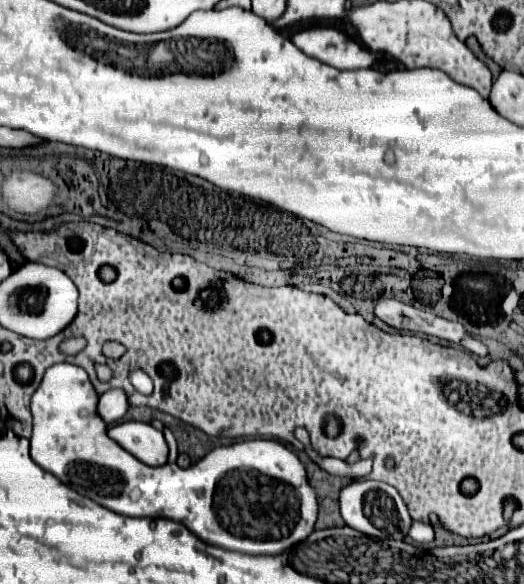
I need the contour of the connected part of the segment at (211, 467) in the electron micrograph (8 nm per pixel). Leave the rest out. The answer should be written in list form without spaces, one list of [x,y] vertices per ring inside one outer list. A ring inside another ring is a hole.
[[[72,364],[50,366],[44,374],[42,384],[32,396],[34,428],[30,438],[30,456],[40,468],[54,474],[58,480],[62,480],[78,494],[122,516],[176,520],[206,544],[244,554],[276,556],[288,550],[290,546],[298,544],[300,540],[306,540],[312,534],[318,516],[318,498],[306,480],[306,470],[302,462],[284,444],[260,438],[244,440],[230,446],[214,448],[196,464],[180,468],[176,462],[168,462],[168,446],[160,430],[156,430],[148,422],[130,420],[112,426],[106,434],[106,424],[98,416],[96,404],[98,404],[98,394],[94,386],[90,386],[88,374],[80,366]]]

